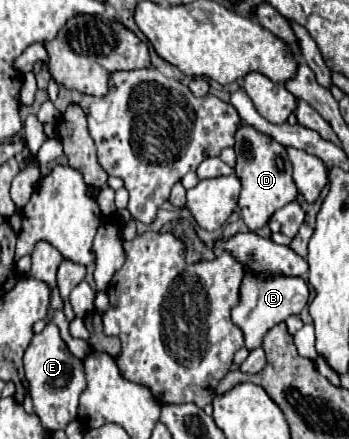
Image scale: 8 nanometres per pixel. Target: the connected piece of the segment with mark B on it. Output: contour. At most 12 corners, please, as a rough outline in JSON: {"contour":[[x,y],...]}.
{"contour":[[244,268],[232,322],[244,346],[308,304],[298,276],[260,278]]}

